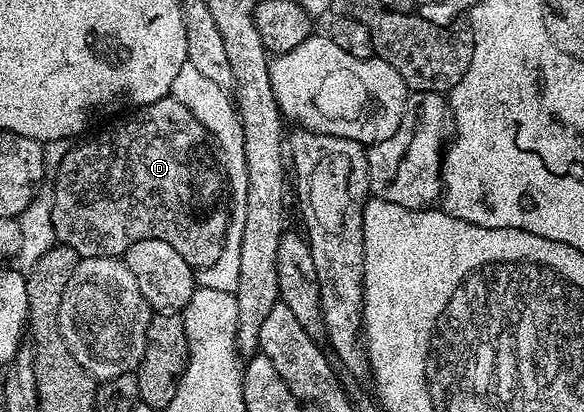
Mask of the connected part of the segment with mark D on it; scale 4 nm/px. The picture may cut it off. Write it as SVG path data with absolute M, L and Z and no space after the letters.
M171 95L123 116L126 117L119 124L104 129L91 140L83 139L78 142L83 144L63 154L58 173L54 176L54 196L50 200L57 243L76 250L79 258L118 258L136 242L159 240L168 242L168 246L172 246L172 250L176 250L176 254L180 254L191 268L210 266L224 242L227 210L224 197L228 192L219 153L210 133L187 106L180 106Z

